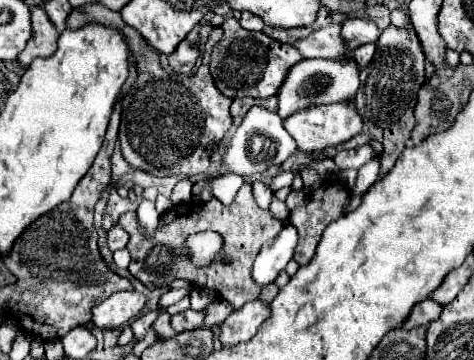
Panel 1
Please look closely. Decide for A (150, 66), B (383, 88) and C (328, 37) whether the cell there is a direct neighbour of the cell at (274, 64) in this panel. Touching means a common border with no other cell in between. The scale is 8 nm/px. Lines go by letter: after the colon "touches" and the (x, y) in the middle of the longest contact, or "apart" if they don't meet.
A: touches (210, 70)
B: apart
C: touches (298, 51)

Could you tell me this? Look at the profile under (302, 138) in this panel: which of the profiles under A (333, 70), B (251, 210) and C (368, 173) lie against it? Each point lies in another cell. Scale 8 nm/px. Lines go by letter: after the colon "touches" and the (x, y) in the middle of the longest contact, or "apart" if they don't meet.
A: touches (316, 106)
B: apart
C: apart

